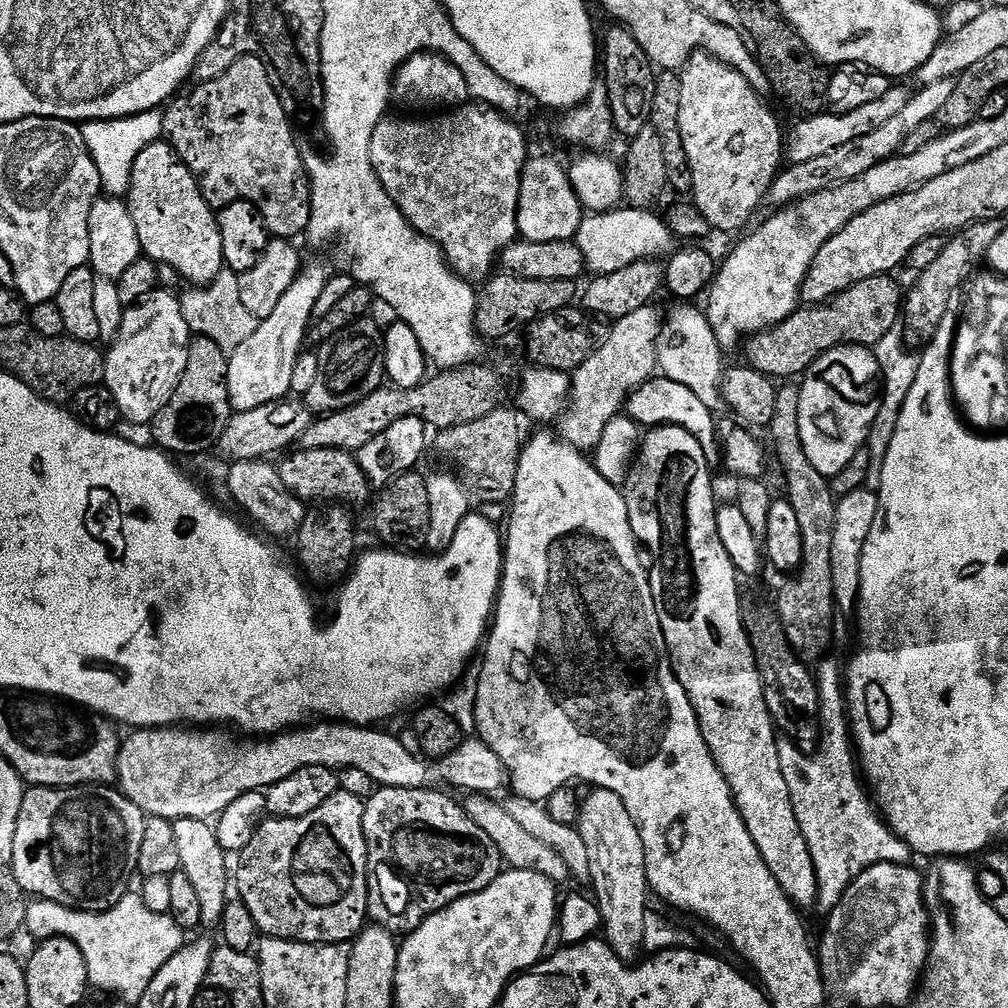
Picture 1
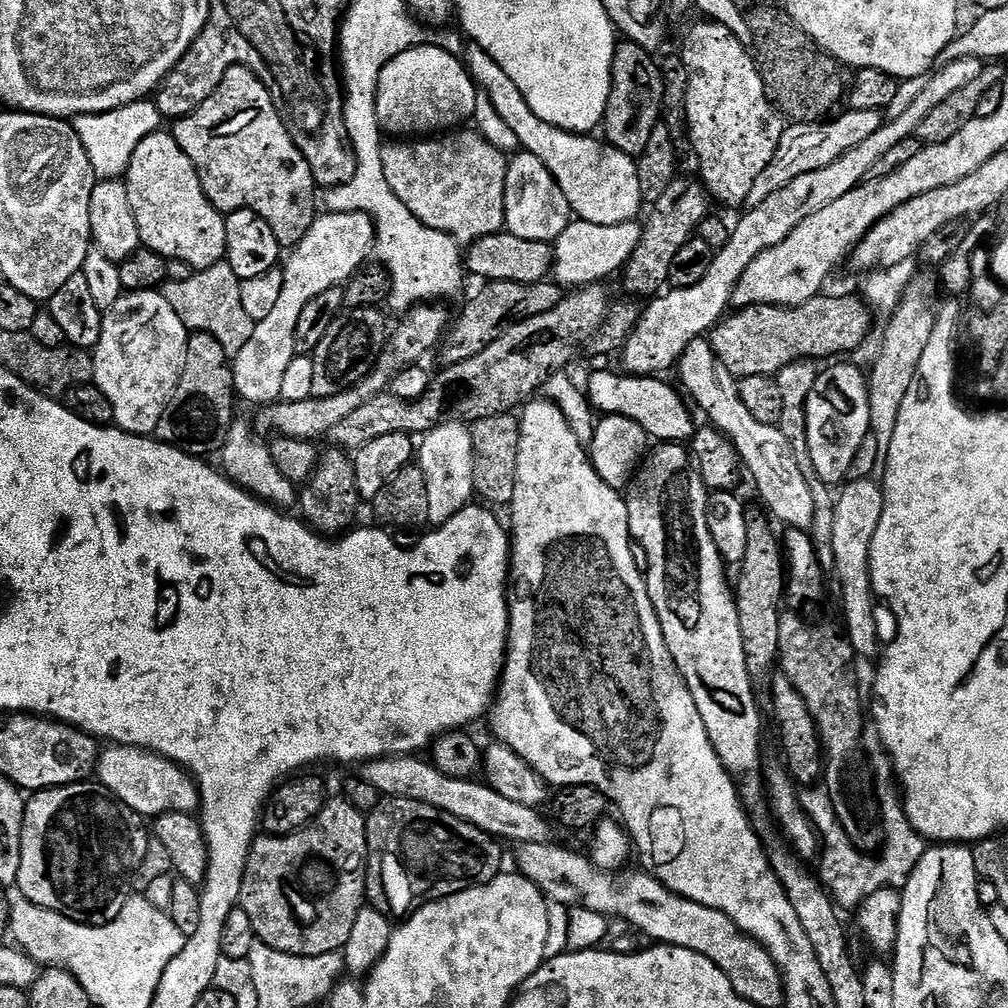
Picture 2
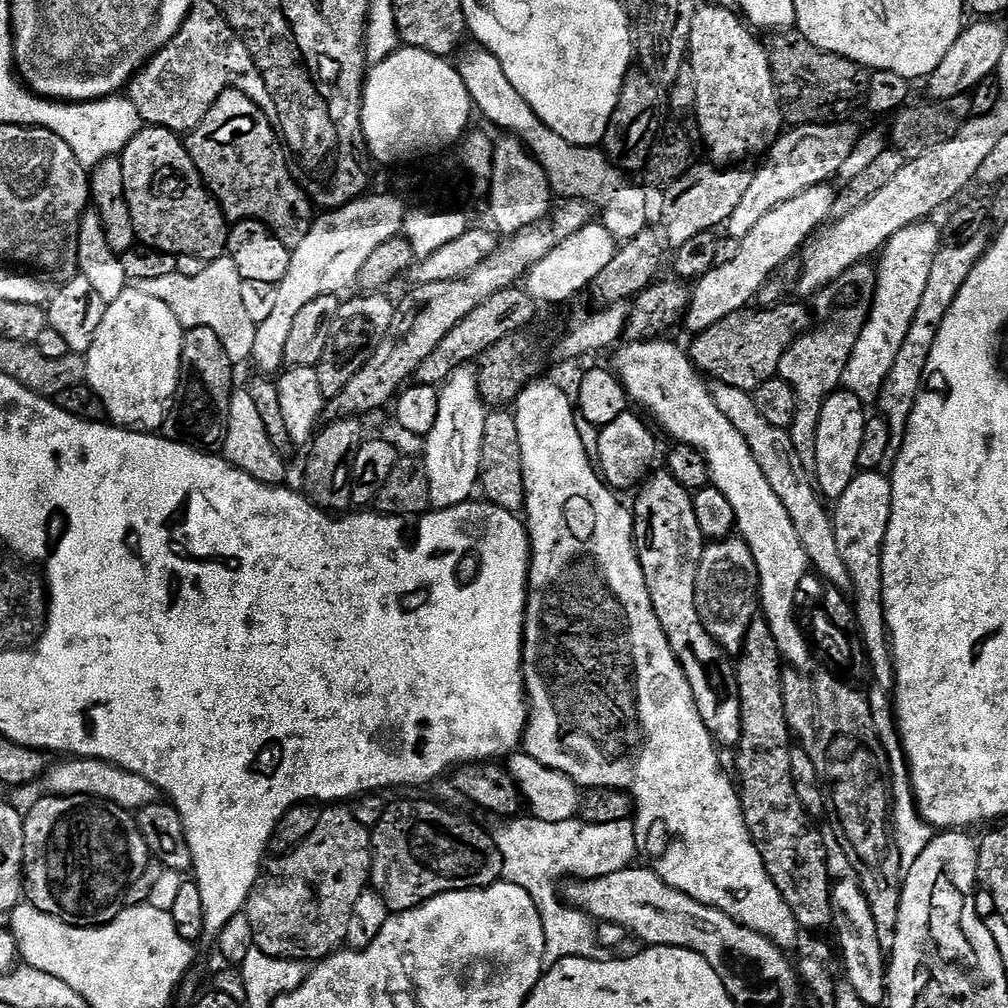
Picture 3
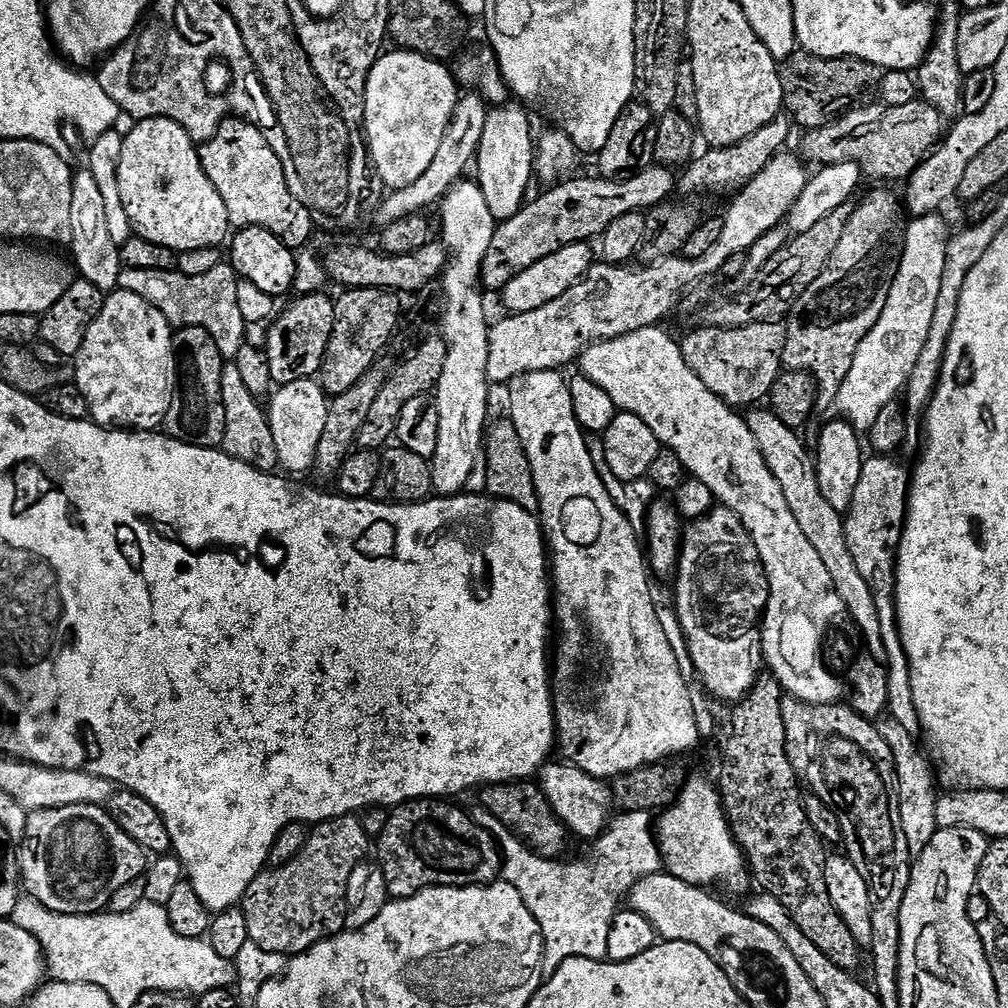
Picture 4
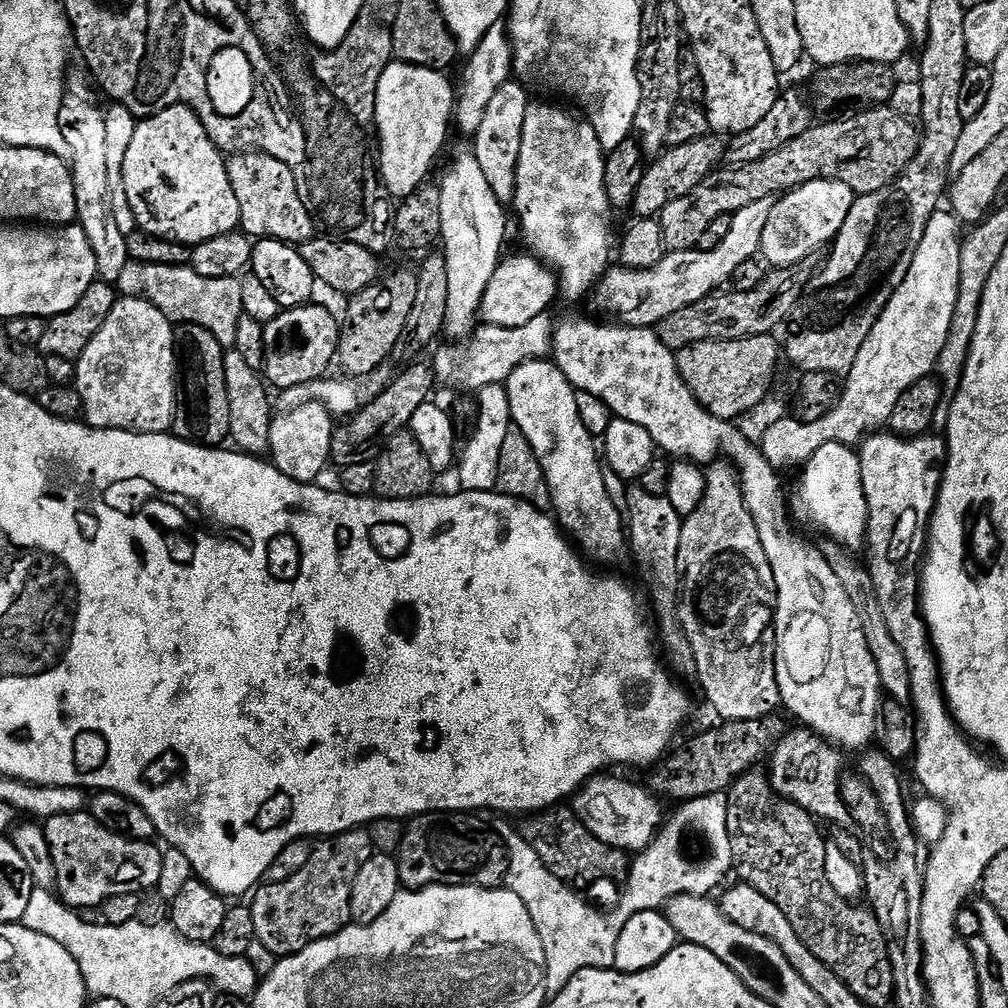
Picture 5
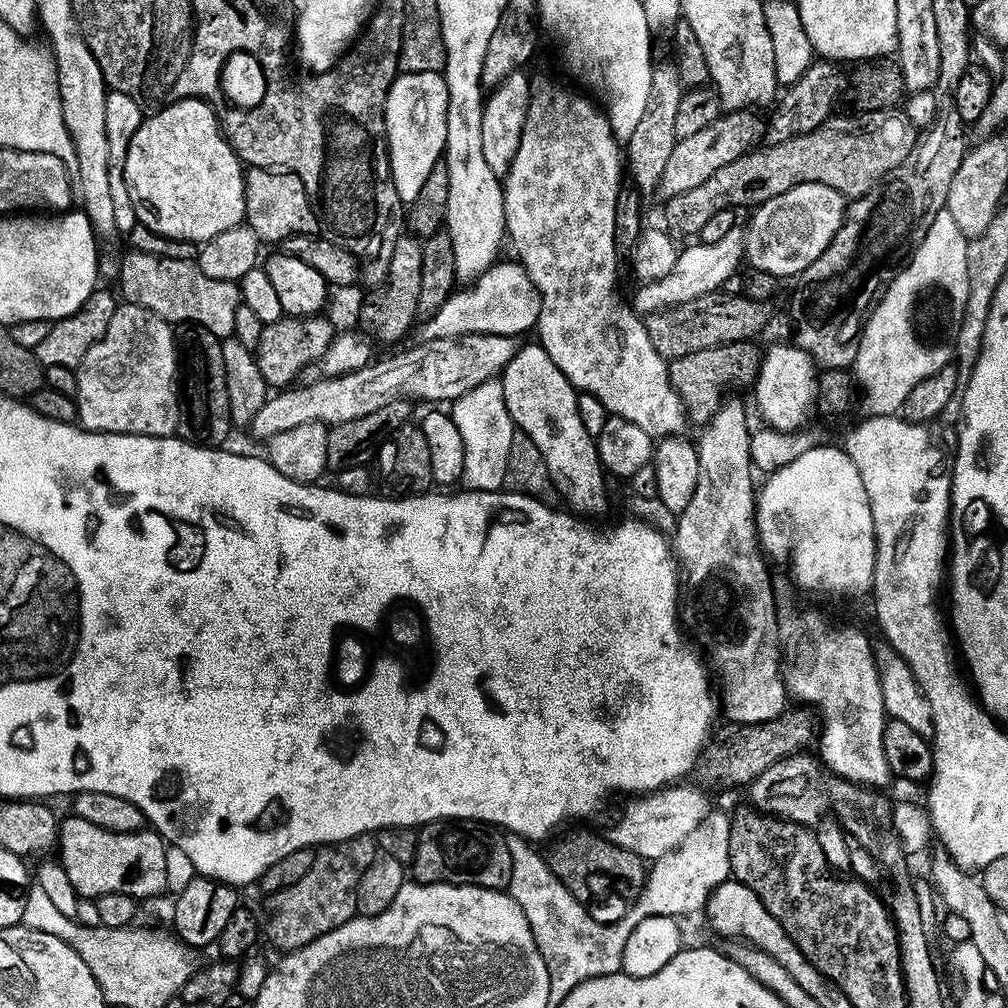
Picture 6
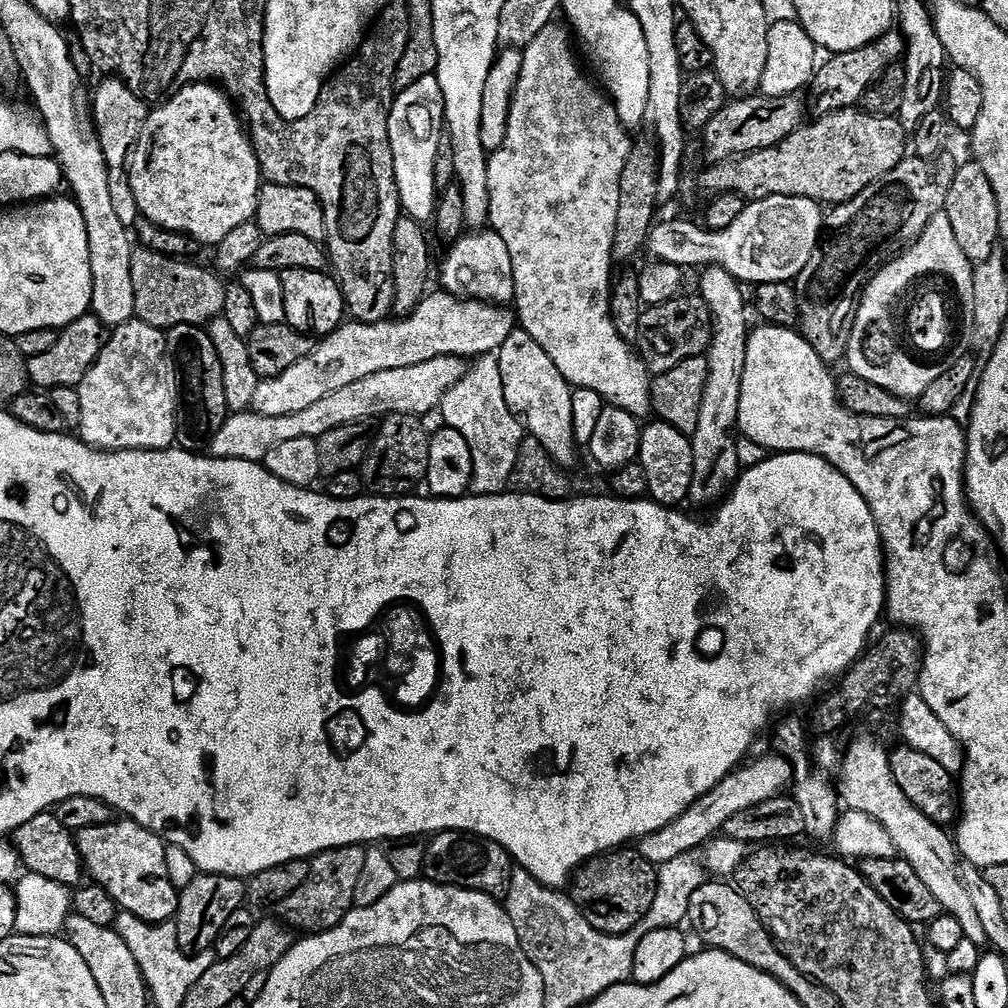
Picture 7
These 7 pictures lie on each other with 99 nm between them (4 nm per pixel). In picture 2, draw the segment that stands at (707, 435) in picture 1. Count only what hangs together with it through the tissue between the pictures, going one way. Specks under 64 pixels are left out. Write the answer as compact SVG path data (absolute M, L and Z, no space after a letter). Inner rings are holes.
M608 370L596 371L586 383L586 395L593 409L603 415L622 415L640 424L650 438L663 443L691 441L698 426L679 394L664 379Z

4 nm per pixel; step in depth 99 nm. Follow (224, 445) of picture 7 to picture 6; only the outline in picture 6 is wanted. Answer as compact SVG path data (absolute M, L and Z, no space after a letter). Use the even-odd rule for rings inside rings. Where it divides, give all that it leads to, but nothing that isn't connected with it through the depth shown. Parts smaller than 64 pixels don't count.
M466 336L422 342L418 346L401 356L392 356L389 360L377 359L356 373L332 379L322 378L318 384L312 384L309 388L300 388L297 392L284 390L273 395L266 406L258 410L251 422L250 432L261 442L267 442L278 434L286 434L286 430L295 430L307 424L335 426L358 422L366 418L366 414L374 414L395 400L429 400L432 406L440 406L443 400L455 402L487 380L499 377L518 351L515 339L494 336Z

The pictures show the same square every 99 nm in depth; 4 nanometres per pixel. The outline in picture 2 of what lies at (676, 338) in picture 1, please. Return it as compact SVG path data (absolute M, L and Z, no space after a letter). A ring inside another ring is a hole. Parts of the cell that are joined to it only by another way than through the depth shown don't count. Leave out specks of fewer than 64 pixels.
M707 339L694 340L686 346L678 361L679 372L701 410L708 415L707 423L723 432L736 447L747 475L748 472L752 475L771 515L788 528L811 529L816 513L814 494L810 494L808 479L806 474L802 474L802 466L798 466L798 458L794 458L790 441L779 426L758 422L758 418L750 414L746 402L742 402L740 397L737 377L732 376L726 366L722 366Z

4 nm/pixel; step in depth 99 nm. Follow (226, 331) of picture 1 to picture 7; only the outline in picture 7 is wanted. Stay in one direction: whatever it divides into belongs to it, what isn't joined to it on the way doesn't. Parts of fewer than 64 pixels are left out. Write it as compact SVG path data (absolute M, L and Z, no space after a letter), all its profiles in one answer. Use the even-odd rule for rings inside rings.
M138 246L133 249L130 274L137 319L166 332L176 325L206 326L223 313L225 283L221 283L211 269L208 271L190 263L182 258L160 255L148 248Z

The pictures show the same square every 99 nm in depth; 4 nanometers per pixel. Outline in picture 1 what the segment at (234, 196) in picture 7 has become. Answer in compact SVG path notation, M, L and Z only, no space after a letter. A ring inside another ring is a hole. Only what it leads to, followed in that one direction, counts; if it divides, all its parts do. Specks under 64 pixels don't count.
M157 142L146 146L146 150L138 154L138 162L134 162L132 171L132 185L126 193L126 203L128 213L134 218L134 230L138 230L141 253L147 259L154 260L157 264L174 266L181 281L188 283L189 280L188 284L192 286L212 284L226 268L217 213L208 205L206 198L200 193L200 183L181 162L171 144Z

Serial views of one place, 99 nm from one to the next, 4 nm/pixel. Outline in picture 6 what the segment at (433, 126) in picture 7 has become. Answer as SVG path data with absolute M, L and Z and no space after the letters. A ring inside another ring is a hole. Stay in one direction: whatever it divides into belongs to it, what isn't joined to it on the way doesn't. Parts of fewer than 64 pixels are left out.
M406 72L395 77L392 89L389 91L388 105L385 106L386 156L392 162L392 181L398 190L398 198L406 206L411 206L418 198L426 180L430 178L430 172L434 169L434 164L444 155L446 134L449 132L449 106L448 82L441 73L410 74Z

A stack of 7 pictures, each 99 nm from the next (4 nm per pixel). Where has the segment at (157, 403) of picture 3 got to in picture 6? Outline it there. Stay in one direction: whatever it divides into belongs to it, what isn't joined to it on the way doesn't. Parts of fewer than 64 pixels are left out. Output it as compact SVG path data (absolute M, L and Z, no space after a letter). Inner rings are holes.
M121 303L110 321L110 330L86 354L76 372L78 378L78 424L86 432L119 436L176 436L180 421L176 333L173 325L137 305Z

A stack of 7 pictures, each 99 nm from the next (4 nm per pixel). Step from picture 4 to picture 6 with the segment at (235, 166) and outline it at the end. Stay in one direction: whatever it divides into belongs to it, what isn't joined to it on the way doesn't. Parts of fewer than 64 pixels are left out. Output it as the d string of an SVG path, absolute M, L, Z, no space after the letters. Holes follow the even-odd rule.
M248 168L246 186L246 224L265 245L283 245L295 236L320 236L322 221L302 186L302 178L270 168Z

